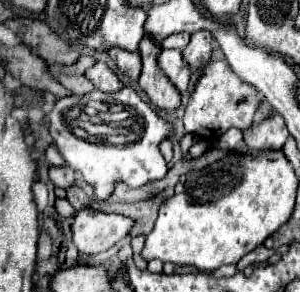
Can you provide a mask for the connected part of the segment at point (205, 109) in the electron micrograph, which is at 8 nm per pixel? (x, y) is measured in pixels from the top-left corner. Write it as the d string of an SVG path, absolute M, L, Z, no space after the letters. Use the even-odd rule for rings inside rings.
M223 60L209 62L185 106L185 116L183 116L185 130L191 134L199 134L207 140L219 138L233 126L247 130L253 122L253 114L259 108L259 100L261 100L259 92L253 86L239 80L227 62L223 62Z

